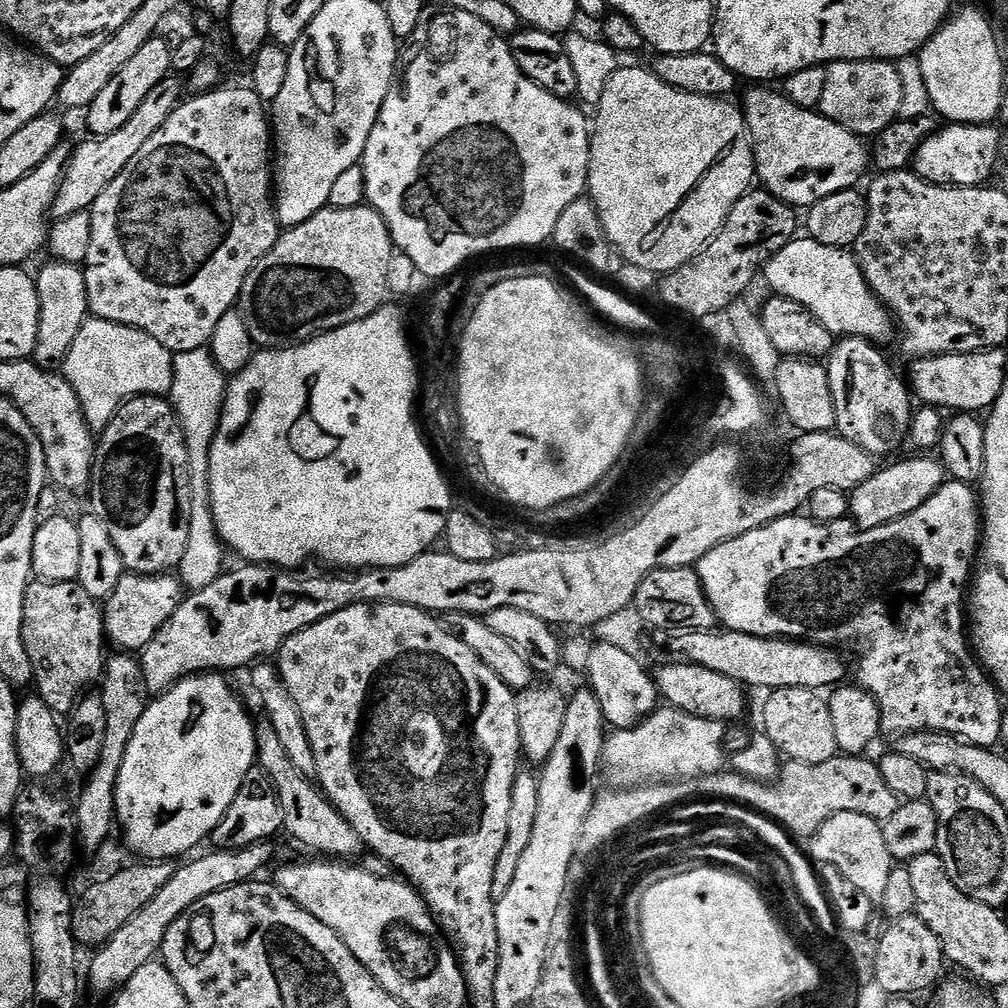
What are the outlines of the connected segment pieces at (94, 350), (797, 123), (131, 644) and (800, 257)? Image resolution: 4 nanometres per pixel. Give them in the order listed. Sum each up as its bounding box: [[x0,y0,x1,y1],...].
[[62,318,173,430],[742,86,870,210],[103,574,186,654],[762,238,894,346]]

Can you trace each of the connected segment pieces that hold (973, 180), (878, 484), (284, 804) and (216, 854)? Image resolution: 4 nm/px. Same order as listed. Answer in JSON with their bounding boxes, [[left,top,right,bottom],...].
[[914,124,1004,188],[848,454,946,530],[256,726,362,858],[87,842,272,996]]

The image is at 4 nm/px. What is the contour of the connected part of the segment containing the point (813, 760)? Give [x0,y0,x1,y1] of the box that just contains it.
[762,688,840,764]

